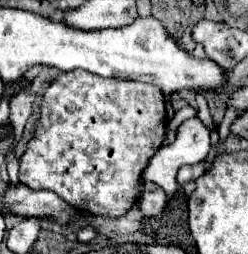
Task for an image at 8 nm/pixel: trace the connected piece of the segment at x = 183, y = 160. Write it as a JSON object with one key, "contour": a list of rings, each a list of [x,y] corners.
{"contour":[[[190,118],[178,126],[176,140],[170,146],[162,146],[150,160],[144,180],[158,184],[168,198],[178,190],[176,172],[180,166],[192,166],[204,162],[210,152],[210,130],[198,120]]]}

